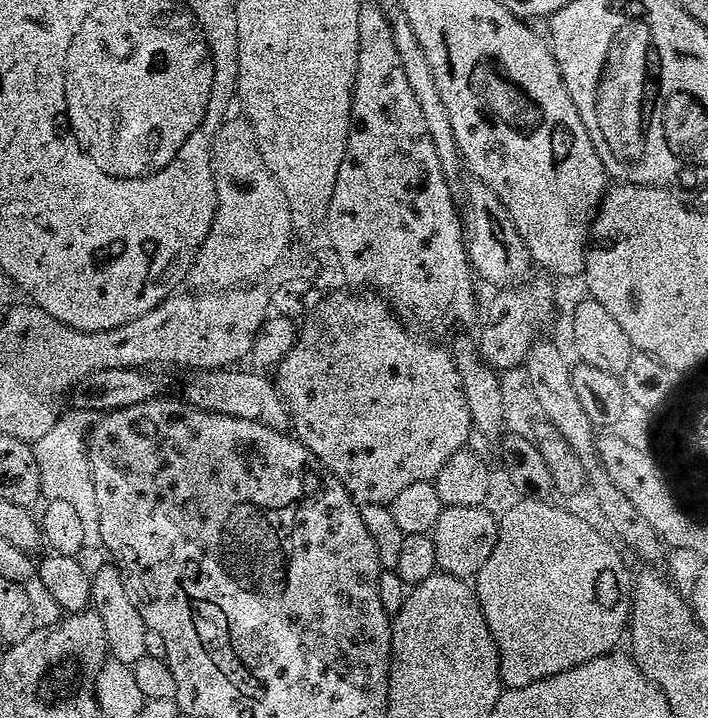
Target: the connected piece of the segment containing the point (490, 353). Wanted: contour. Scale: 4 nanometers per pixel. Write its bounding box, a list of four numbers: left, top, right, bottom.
[478,280,556,373]

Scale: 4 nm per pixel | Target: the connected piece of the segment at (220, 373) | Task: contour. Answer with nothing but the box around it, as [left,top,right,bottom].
[187,370,292,433]

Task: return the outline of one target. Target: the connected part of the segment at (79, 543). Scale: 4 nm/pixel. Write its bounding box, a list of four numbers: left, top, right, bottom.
[39,500,92,614]

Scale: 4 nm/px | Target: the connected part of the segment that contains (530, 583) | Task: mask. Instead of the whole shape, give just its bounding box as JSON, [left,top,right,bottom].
[474,499,634,689]

